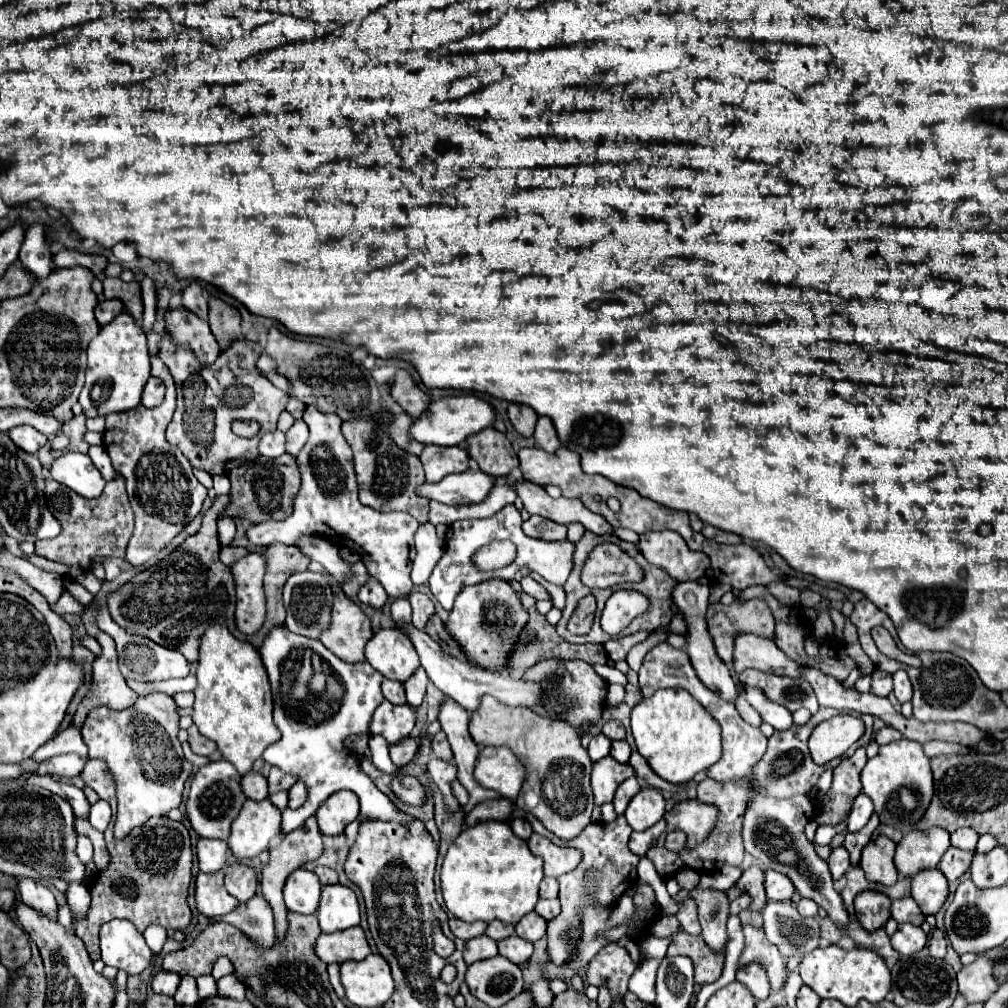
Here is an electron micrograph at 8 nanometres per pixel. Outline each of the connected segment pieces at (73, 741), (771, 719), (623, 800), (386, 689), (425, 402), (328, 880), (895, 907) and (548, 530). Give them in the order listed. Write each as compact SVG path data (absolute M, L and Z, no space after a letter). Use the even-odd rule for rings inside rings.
M69 726L67 730L63 730L61 734L57 734L55 738L51 738L47 744L43 744L31 760L35 762L43 762L51 756L57 756L57 754L69 754L69 752L75 752L79 754L81 758L87 758L87 746L81 738L81 732L73 726Z
M737 682L737 692L743 698L747 696L747 702L761 714L763 722L771 724L775 730L785 730L785 728L789 728L793 724L791 712L785 706L781 706L781 704L769 700L767 696L763 696L763 690L761 688L745 686L745 684Z
M635 776L627 778L627 780L617 788L617 792L615 792L615 798L613 798L615 812L617 812L617 814L623 814L625 808L627 808L627 804L629 804L629 800L631 800L637 792L639 792L639 782L637 782L637 778L635 778Z
M385 678L383 684L381 684L381 690L383 690L383 696L391 702L391 704L405 704L405 688L401 682L397 680L389 680Z
M397 370L391 388L393 400L413 418L419 418L431 404L431 396L425 394L413 380L407 370Z
M317 866L317 868L315 868L315 874L319 876L319 880L321 880L323 886L325 886L325 884L337 884L337 882L339 882L337 872L331 870L331 868L327 868L327 866Z
M899 898L893 900L891 904L891 916L901 924L901 922L911 922L915 926L921 926L921 922L925 920L923 912L919 910L917 902L913 898Z
M531 516L527 522L523 522L523 532L543 540L563 540L567 536L567 526L553 524L553 520L545 520L541 516Z

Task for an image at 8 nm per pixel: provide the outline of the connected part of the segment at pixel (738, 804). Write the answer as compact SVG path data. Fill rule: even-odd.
M703 780L699 786L697 786L697 798L705 804L711 804L711 806L717 806L719 810L719 818L717 818L717 824L713 826L713 830L709 832L709 836L695 848L687 848L685 844L685 834L683 832L671 832L667 834L667 840L665 840L665 848L671 850L671 852L677 852L683 860L685 866L693 868L693 870L703 870L707 868L709 864L731 864L731 866L739 866L741 860L743 860L743 840L741 840L741 812L745 812L745 804L749 802L749 796L751 796L751 788L749 784L745 782L713 782L713 780Z

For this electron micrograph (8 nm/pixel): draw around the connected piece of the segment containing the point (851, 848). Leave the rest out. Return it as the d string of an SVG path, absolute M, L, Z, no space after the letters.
M873 814L871 820L869 820L869 824L867 824L865 828L861 828L861 830L855 832L855 834L847 834L847 836L845 836L843 846L845 846L847 852L849 852L851 866L857 866L857 864L859 864L862 850L867 846L867 842L871 840L871 836L873 836L873 832L875 832L877 826L879 826L879 816Z

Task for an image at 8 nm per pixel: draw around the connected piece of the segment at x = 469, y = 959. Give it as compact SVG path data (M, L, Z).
M479 936L479 938L471 938L467 944L465 944L465 952L463 952L463 958L469 964L477 962L477 960L487 960L487 958L493 958L497 956L499 950L497 950L497 942L493 942L489 936Z

